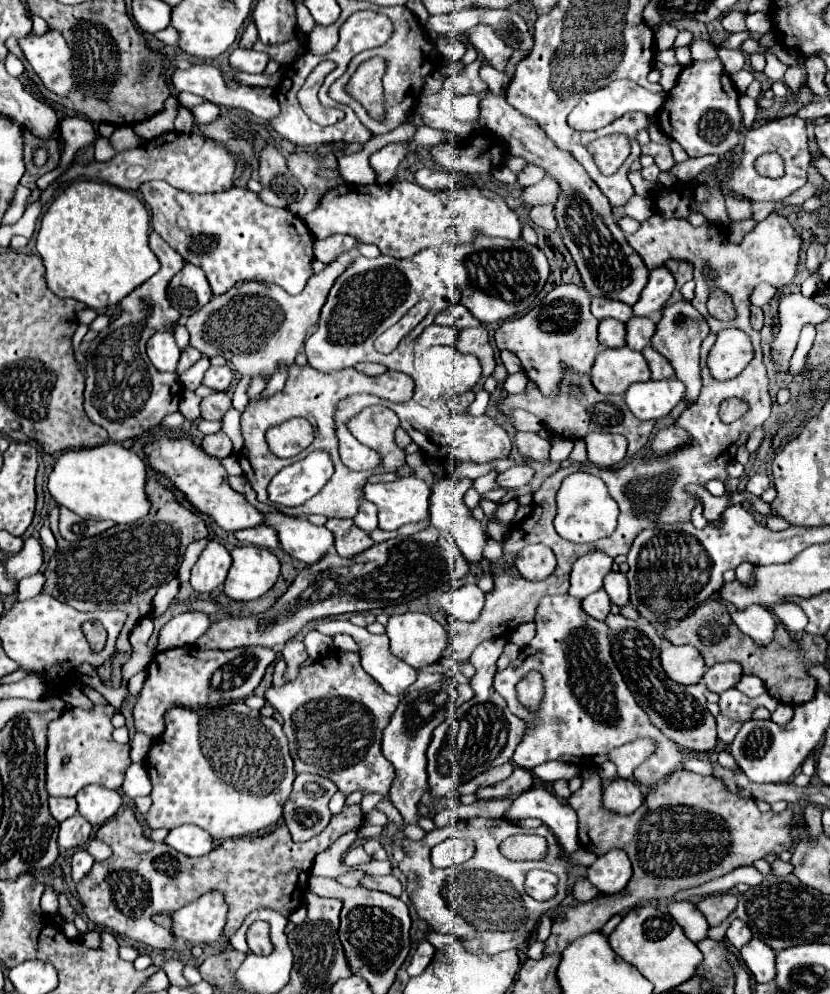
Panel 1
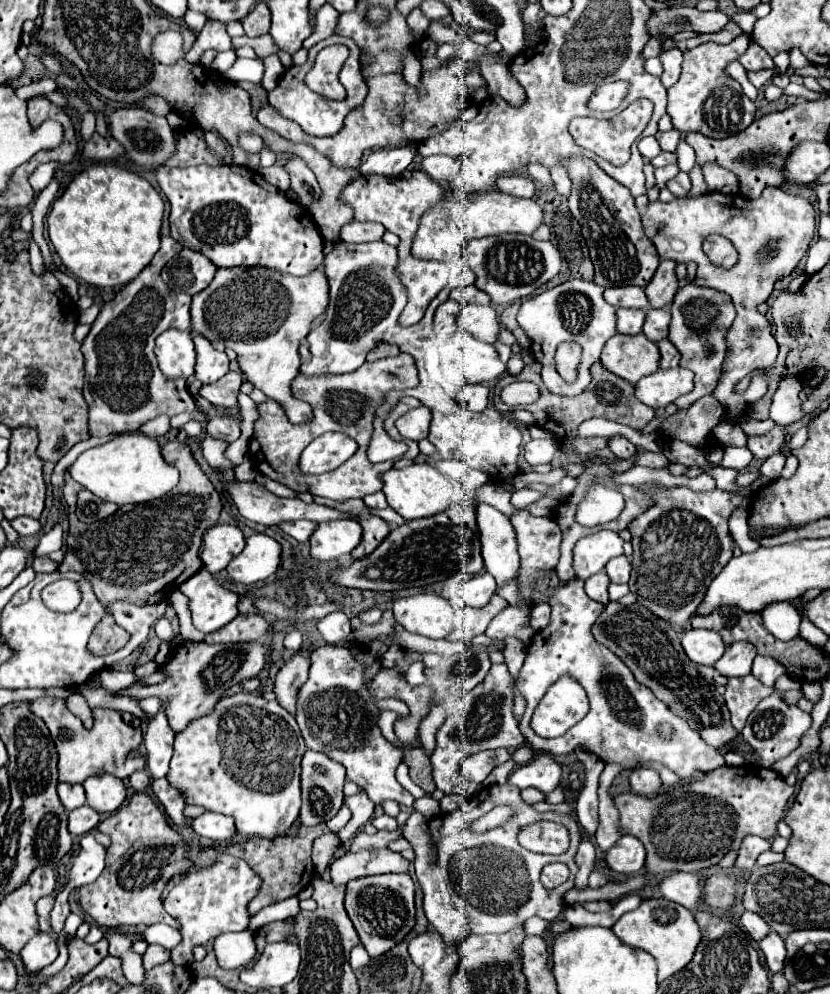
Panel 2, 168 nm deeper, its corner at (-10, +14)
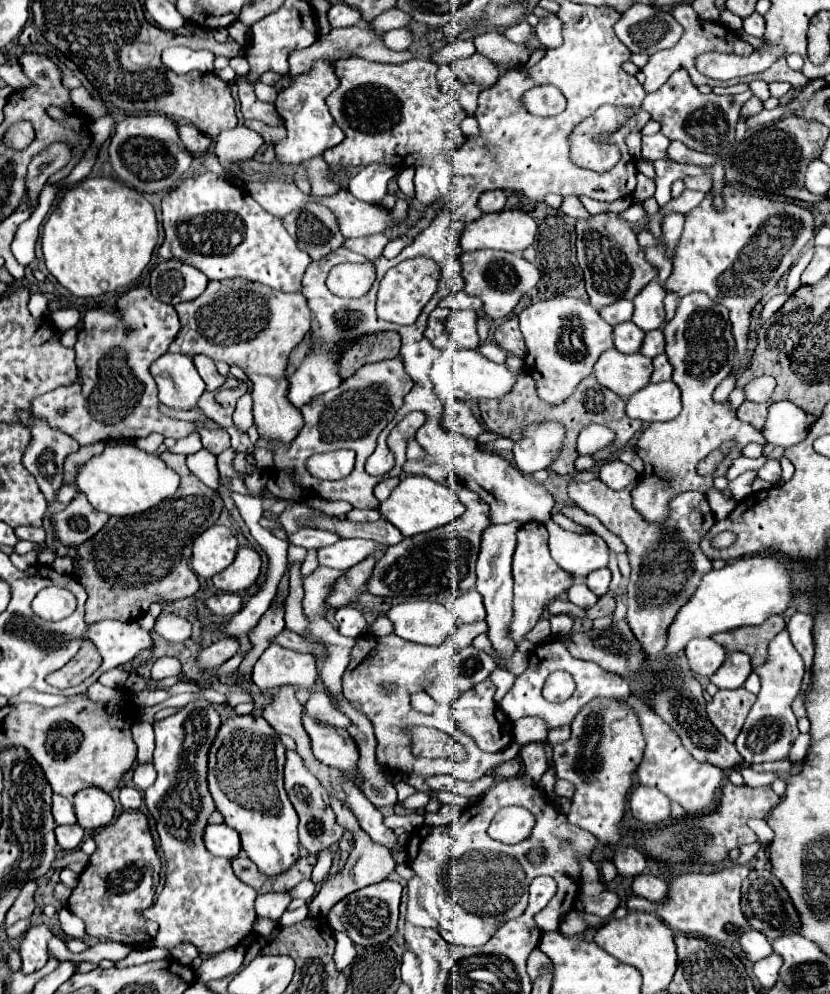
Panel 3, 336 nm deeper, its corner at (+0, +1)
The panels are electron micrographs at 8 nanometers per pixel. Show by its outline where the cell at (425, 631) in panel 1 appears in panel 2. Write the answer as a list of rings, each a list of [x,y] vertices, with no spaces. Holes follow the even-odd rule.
[[[418,594],[400,598],[392,606],[396,622],[412,632],[426,638],[446,638],[452,632],[452,606],[438,594]]]

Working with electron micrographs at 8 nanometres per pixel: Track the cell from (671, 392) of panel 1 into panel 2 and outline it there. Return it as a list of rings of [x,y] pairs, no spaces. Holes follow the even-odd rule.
[[[660,368],[634,384],[636,398],[654,410],[664,408],[678,396],[688,394],[692,390],[692,378],[694,374],[690,374],[690,370],[686,368],[670,368],[670,370]]]

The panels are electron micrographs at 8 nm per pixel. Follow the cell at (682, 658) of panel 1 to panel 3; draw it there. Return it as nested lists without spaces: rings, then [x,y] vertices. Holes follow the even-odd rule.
[[[692,639],[684,653],[688,657],[692,673],[698,677],[714,675],[726,659],[724,647],[720,647],[714,639]]]

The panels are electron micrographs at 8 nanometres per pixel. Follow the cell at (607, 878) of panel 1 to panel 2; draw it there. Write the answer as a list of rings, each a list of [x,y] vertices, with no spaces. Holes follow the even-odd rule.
[[[622,836],[608,852],[606,852],[606,864],[614,872],[622,874],[634,874],[644,866],[644,846],[634,836]]]

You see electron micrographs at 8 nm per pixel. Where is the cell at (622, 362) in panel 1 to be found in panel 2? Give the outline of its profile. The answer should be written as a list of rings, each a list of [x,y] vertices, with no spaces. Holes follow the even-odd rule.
[[[644,334],[638,336],[612,336],[602,350],[602,364],[630,384],[658,370],[660,352],[656,342],[650,342]]]

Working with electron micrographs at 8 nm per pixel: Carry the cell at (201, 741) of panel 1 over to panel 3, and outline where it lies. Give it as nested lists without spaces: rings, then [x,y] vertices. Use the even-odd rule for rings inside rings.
[[[236,715],[222,723],[218,737],[208,755],[208,787],[216,809],[224,815],[226,825],[234,827],[240,833],[242,849],[256,863],[256,867],[264,875],[280,875],[296,863],[300,857],[298,847],[298,815],[284,791],[284,763],[286,763],[286,747],[280,743],[276,731],[264,717],[252,715]]]

